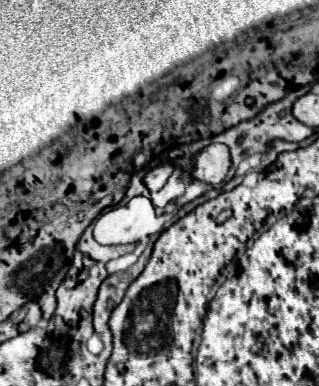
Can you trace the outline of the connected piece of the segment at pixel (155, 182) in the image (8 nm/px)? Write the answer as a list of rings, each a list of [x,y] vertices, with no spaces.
[[[172,163],[158,165],[158,167],[154,167],[152,171],[146,173],[146,177],[144,177],[144,185],[148,187],[150,193],[160,191],[160,189],[166,185],[166,181],[170,179],[172,173],[174,173],[174,165],[172,165]]]

